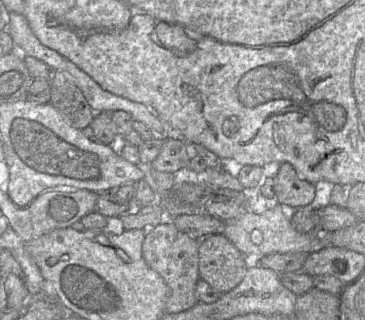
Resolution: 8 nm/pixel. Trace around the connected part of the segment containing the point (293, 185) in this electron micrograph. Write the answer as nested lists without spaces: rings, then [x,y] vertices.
[[[280,164],[275,176],[277,203],[288,210],[311,207],[315,199],[315,185],[300,179],[291,164]]]

